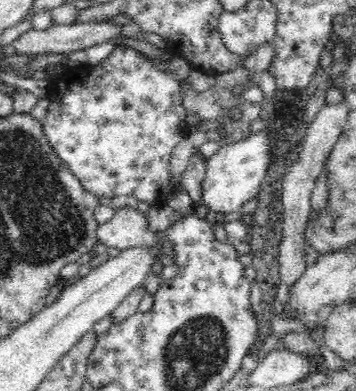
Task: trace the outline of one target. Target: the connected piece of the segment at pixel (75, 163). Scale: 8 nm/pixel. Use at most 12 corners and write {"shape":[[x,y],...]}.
{"shape":[[116,45],[49,79],[42,123],[98,198],[151,208],[189,135],[182,56]]}

